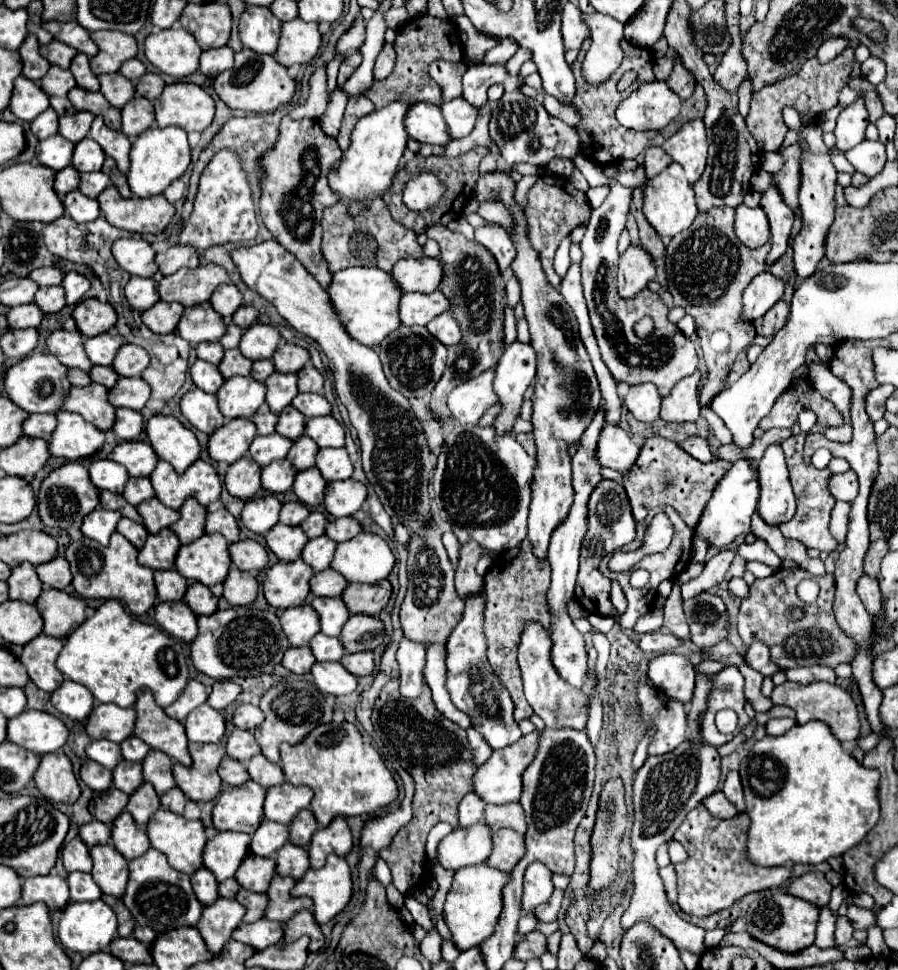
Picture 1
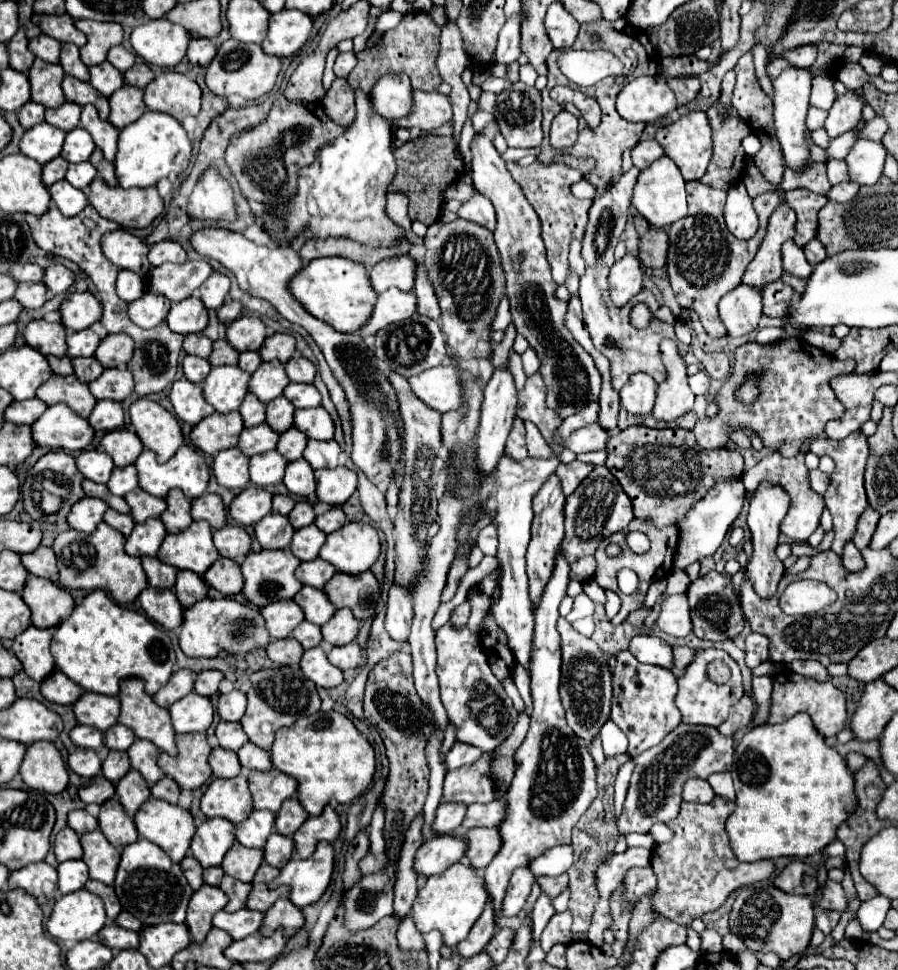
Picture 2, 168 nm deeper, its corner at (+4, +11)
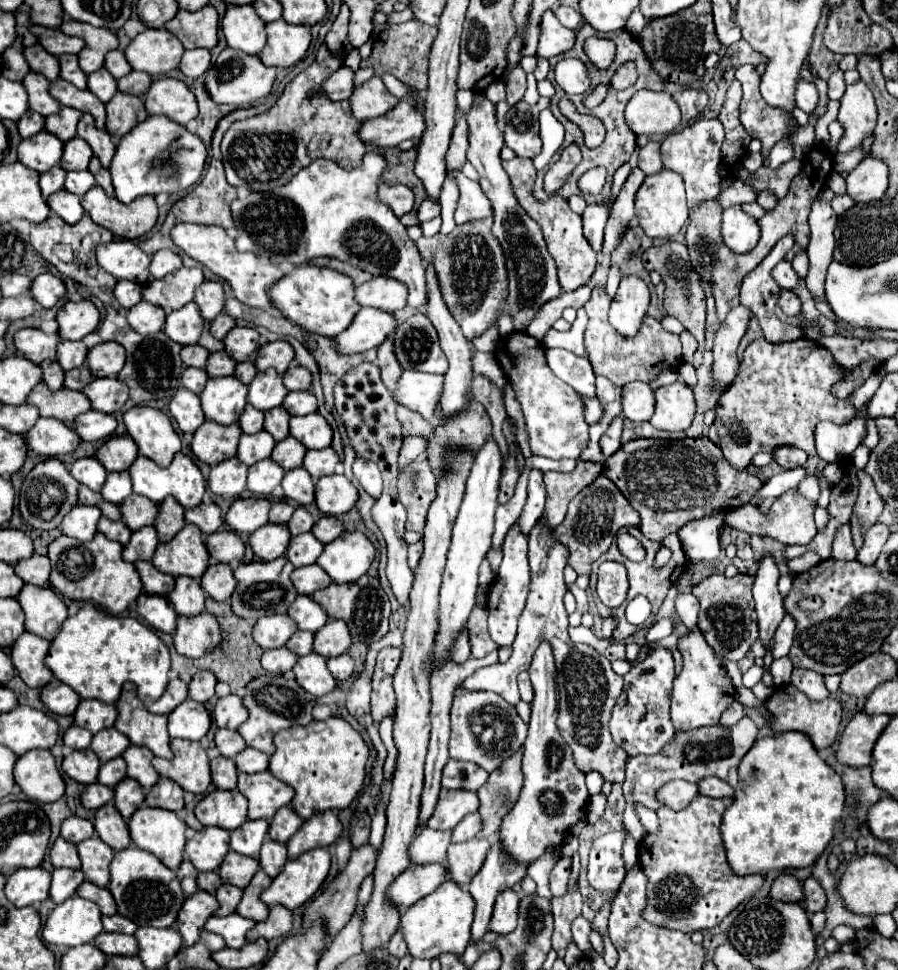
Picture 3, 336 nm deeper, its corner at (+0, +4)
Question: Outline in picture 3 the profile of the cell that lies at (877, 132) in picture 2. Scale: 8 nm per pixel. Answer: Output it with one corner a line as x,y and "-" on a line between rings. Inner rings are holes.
862,146
854,148
850,154
836,154
834,156
834,170
836,172
842,172
842,170
850,172
862,158
864,158
864,148

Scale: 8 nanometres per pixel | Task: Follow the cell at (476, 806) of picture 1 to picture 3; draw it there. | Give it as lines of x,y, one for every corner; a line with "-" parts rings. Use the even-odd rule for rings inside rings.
424,828
410,844
410,858
414,864
446,862
446,850
452,844
450,832

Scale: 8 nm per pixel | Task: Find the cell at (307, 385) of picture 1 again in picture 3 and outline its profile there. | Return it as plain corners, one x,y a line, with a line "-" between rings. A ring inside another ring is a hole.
292,364
282,378
284,378
284,386
288,390
310,390
312,388
312,374
310,374
310,370
302,368
298,364

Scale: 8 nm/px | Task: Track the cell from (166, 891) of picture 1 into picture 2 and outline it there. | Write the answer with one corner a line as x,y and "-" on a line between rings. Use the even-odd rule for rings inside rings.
138,839
124,847
114,879
114,891
124,911
138,919
160,919
160,923
184,923
186,907
192,897
192,889
186,877
178,871
178,865
174,865
170,857
148,839

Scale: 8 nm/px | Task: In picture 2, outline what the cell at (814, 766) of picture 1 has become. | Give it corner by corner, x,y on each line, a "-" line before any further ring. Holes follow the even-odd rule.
806,713
794,715
780,725
758,725
750,729
734,751
732,779
736,789
736,809
726,819
730,847
738,861
754,863
778,857
810,857
822,851
834,837
842,821
854,809
854,777
846,767
844,757
824,743
824,737
814,733
814,725

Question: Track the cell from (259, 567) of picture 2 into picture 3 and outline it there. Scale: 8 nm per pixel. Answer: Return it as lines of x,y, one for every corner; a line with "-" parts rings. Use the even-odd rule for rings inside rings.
284,556
270,560
270,562
254,560
250,564
240,564
234,570
234,576
238,580
238,588
230,598
234,614
244,620
250,620
250,622
256,622
258,618
266,616
266,614
284,614
286,608
290,608
290,604
298,596
292,580
290,580
292,570
294,570
294,566

